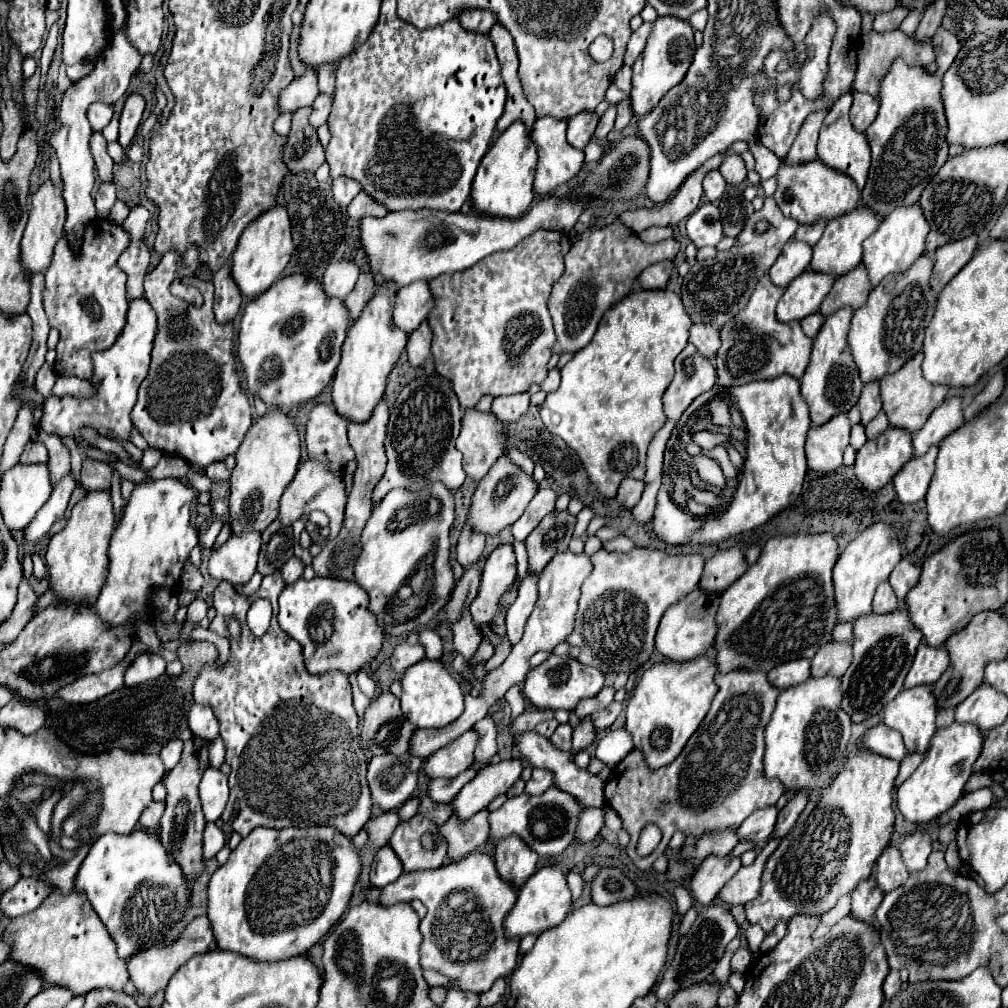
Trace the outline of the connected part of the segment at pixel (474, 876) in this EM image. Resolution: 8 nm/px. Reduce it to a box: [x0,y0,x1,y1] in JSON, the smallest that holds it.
[379,852,519,992]

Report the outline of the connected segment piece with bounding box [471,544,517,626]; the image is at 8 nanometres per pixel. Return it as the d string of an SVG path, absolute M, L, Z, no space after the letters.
M511 544L497 546L485 562L479 594L471 604L471 616L477 626L493 620L499 608L497 606L499 598L503 596L503 592L511 588L515 580L515 572L517 572L517 562L515 562L513 546Z

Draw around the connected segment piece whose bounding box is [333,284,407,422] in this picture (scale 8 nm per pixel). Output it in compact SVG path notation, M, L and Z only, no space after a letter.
M383 284L383 288L377 288L359 320L351 324L341 346L341 362L333 378L333 406L337 414L345 416L351 422L367 422L371 418L373 408L385 396L387 376L405 350L407 334L399 332L399 328L391 324L395 290L395 284Z

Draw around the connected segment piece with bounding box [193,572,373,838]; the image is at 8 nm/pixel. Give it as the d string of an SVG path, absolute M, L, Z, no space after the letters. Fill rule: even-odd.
M273 572L263 578L257 594L245 598L233 590L229 582L221 582L213 594L217 616L211 622L211 630L229 636L227 618L235 616L241 626L239 640L231 642L231 658L223 670L217 666L207 666L195 680L193 698L197 702L209 704L221 724L221 738L227 746L225 762L231 766L229 786L231 796L223 812L223 822L229 822L235 832L243 838L257 826L265 828L307 828L307 826L333 826L341 834L353 838L371 818L371 794L367 786L367 758L359 746L359 724L357 712L353 708L351 684L347 674L309 674L303 662L301 644L293 640L279 628L277 622L277 598L285 582L281 572ZM257 598L267 598L273 604L273 620L261 638L253 636L245 622L245 614Z

